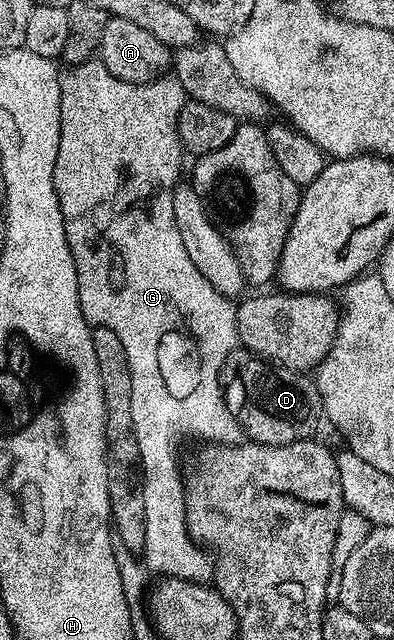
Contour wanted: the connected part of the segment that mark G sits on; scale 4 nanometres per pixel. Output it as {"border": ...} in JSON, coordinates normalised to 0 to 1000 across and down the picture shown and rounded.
{"border":[[[231,91],[213,95],[208,100],[190,100],[175,108],[178,114],[155,120],[157,128],[157,152],[152,153],[152,228],[142,241],[142,266],[137,267],[137,289],[142,291],[142,303],[152,316],[152,328],[162,334],[162,359],[173,372],[173,384],[183,391],[183,403],[193,409],[193,428],[198,430],[198,458],[203,459],[203,484],[213,491],[213,497],[239,513],[272,513],[289,517],[294,528],[305,528],[305,534],[315,539],[315,553],[325,553],[325,572],[335,584],[335,616],[330,617],[330,639],[335,641],[335,659],[340,661],[340,677],[345,678],[345,691],[350,692],[350,723],[355,727],[355,755],[360,759],[360,777],[365,778],[365,841],[371,848],[360,852],[358,867],[371,867],[371,881],[391,894],[404,894],[398,898],[411,903],[439,903],[444,906],[485,906],[500,913],[530,908],[543,898],[543,884],[536,870],[525,867],[515,858],[505,856],[492,848],[490,841],[477,834],[472,827],[472,792],[467,791],[467,772],[472,770],[472,759],[467,755],[467,731],[452,727],[452,694],[449,688],[459,681],[492,681],[508,688],[533,688],[536,695],[543,697],[591,697],[607,692],[609,688],[609,664],[599,655],[596,645],[581,644],[574,639],[574,625],[563,620],[563,573],[574,569],[574,561],[584,556],[584,548],[591,547],[594,538],[599,544],[599,475],[586,464],[558,459],[558,453],[548,453],[538,447],[538,441],[528,441],[528,434],[518,434],[518,428],[508,428],[508,422],[497,422],[497,416],[487,416],[487,409],[477,403],[477,391],[467,391],[467,378],[457,372],[457,359],[447,359],[447,334],[437,334],[437,303],[442,292],[457,286],[452,275],[462,269],[462,244],[467,245],[467,233],[457,216],[452,214],[452,180],[464,166],[470,166],[477,155],[472,142],[457,134],[457,128],[444,125],[439,117],[414,116],[398,125],[378,125],[373,131],[327,131],[305,122],[287,119],[277,109],[259,102],[256,92]]]}

